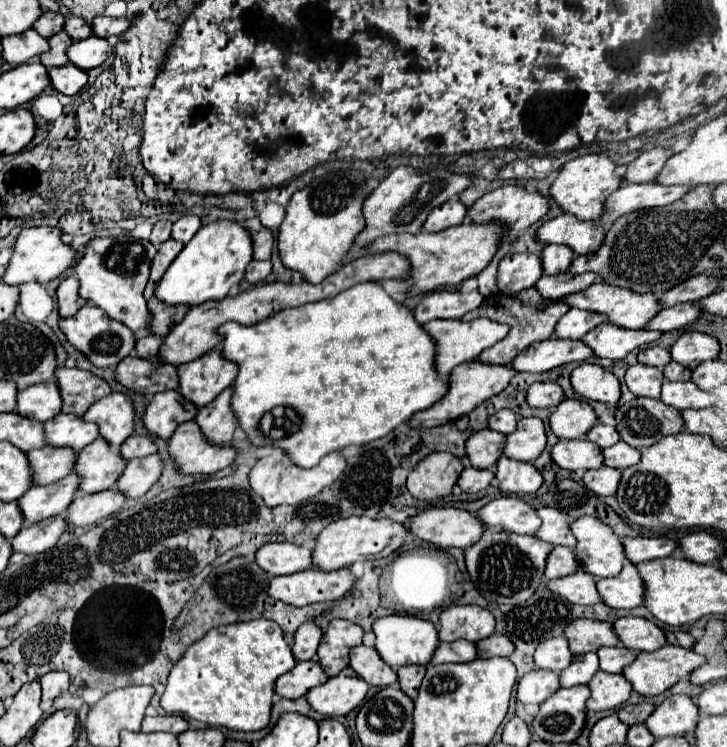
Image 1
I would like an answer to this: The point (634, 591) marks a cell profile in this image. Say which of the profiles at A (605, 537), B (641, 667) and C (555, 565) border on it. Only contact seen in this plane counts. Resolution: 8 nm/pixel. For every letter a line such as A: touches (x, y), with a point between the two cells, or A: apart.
A: touches (617, 574)
B: apart
C: apart

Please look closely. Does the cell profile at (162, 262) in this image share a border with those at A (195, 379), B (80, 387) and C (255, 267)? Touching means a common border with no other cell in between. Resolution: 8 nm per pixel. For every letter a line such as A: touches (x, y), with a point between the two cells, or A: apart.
A: apart
B: apart
C: apart

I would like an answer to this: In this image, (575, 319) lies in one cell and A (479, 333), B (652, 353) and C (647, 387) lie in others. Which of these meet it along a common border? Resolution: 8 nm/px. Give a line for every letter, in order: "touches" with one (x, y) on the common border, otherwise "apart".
A: apart
B: apart
C: apart

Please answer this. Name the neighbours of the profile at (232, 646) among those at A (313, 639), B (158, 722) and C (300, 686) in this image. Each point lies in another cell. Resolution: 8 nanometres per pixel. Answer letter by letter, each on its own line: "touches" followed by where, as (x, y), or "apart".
A: touches (293, 654)
B: touches (177, 714)
C: touches (279, 676)

